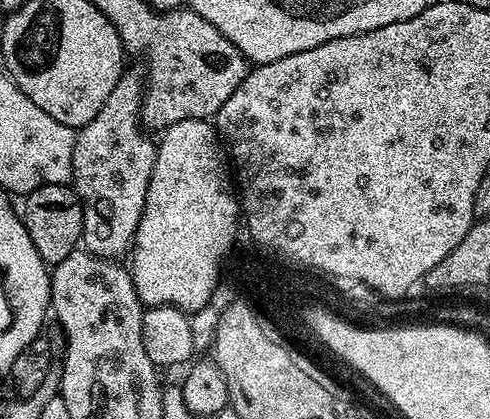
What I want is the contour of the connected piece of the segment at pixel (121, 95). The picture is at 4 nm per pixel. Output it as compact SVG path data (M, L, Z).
M130 71L123 72L123 74L118 77L116 88L112 88L112 92L108 92L108 100L104 100L100 112L96 112L96 116L92 116L90 123L88 123L87 126L81 127L74 136L74 147L72 148L72 176L70 177L70 182L72 183L74 193L77 194L78 199L82 202L82 241L80 246L81 249L87 250L89 254L94 254L98 258L108 258L111 260L121 259L121 254L124 253L123 255L125 255L127 251L131 249L134 241L134 233L140 224L140 216L144 212L144 204L146 203L146 197L148 196L148 184L150 183L152 168L154 167L154 151L156 146L153 141L150 143L149 136L151 137L151 135L140 125L143 93L143 73L141 71L136 73Z

